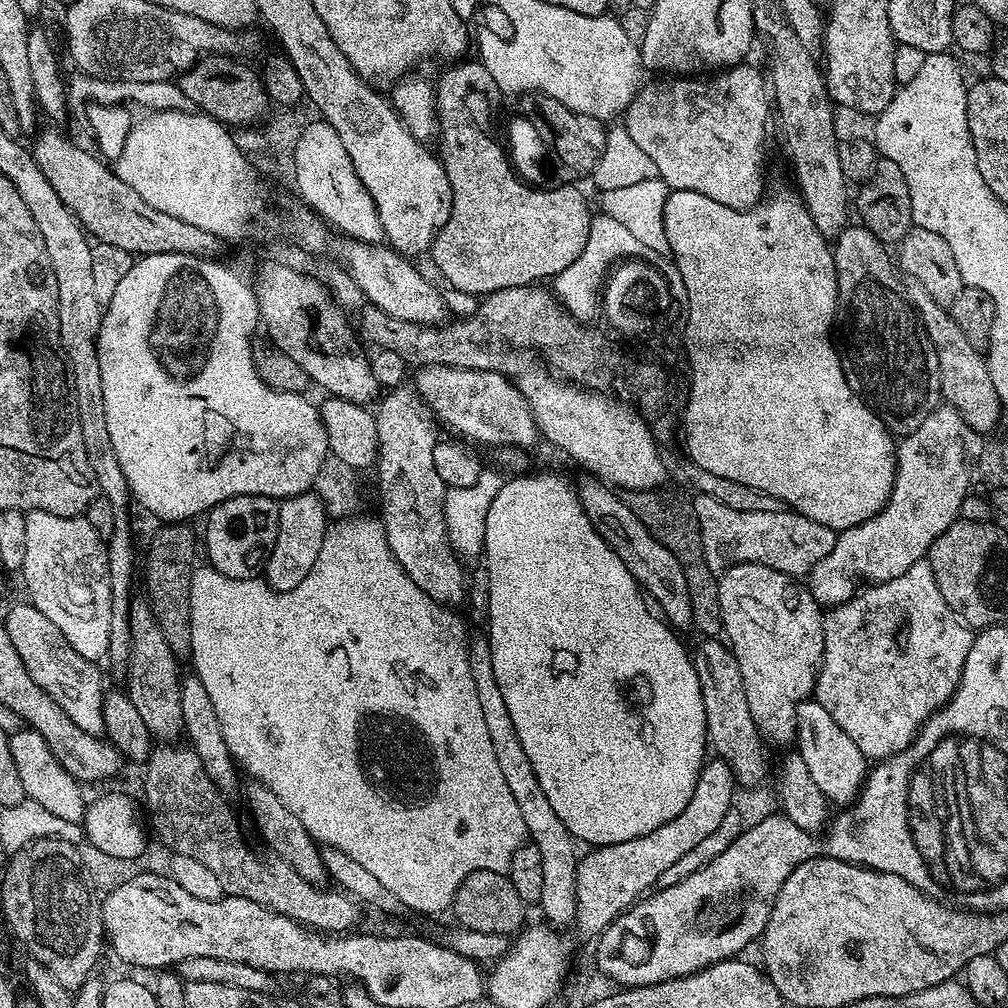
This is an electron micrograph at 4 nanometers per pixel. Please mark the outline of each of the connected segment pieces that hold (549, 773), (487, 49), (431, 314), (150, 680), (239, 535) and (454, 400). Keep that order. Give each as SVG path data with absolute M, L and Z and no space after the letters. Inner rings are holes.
M540 472L537 476L532 475L516 474L505 479L502 490L498 490L498 494L494 494L494 502L490 502L490 514L486 514L486 538L484 539L482 561L484 560L484 568L488 571L488 632L486 631L486 639L490 646L490 658L494 658L494 678L498 678L498 690L502 690L506 710L510 710L514 731L518 734L518 742L522 742L522 750L526 750L526 758L530 758L530 766L534 766L534 774L538 774L538 783L546 793L550 806L554 806L558 818L562 818L562 822L566 822L566 830L570 830L570 834L577 841L585 840L588 846L630 842L630 838L642 838L642 834L650 834L650 830L658 830L658 826L662 826L662 822L670 822L670 818L678 818L678 814L682 814L682 810L686 810L686 802L690 802L690 794L694 794L694 786L700 777L700 770L706 763L704 748L706 752L708 744L708 723L706 722L706 706L702 706L702 686L698 686L698 674L692 665L689 649L684 649L683 642L676 637L679 635L650 607L640 585L632 577L630 570L626 570L626 562L622 562L622 558L618 558L618 554L605 542L602 534L598 534L598 530L594 530L590 518L586 516L586 510L582 510L582 502L577 489L573 485L571 488L562 477L555 476L552 472Z
M568 10L560 12L560 16L564 16L564 20L568 20L568 28L556 28L556 32L514 32L510 40L503 40L494 34L490 34L487 30L480 30L480 33L475 33L474 44L480 47L478 59L481 64L486 66L486 70L490 70L490 75L493 76L494 82L498 82L501 93L508 92L524 92L523 94L543 94L550 98L558 98L558 102L562 102L562 106L566 106L570 110L574 110L580 114L590 114L594 118L605 122L611 121L611 116L627 113L629 106L632 105L632 97L636 95L641 87L642 79L640 80L640 72L642 73L642 65L640 63L640 45L632 36L619 24L616 20L611 20L611 15L605 14L602 16L587 16L586 14L577 14L576 16L568 16Z
M345 239L343 243L344 245L340 248L341 252L344 253L343 267L348 275L352 277L352 281L359 285L365 301L371 307L390 314L390 318L402 318L406 322L414 322L415 324L440 326L449 319L448 308L444 305L443 294L412 265L415 263L409 257L401 256L400 253L388 247L387 243L384 242L365 244L362 240Z
M147 602L129 603L128 625L130 654L126 665L126 691L130 702L138 706L138 715L142 717L142 722L146 722L146 730L153 741L179 741L184 731L180 693L182 672L176 669L176 656L172 653L175 652L174 646L168 641L158 618L152 613L152 605Z
M235 496L207 513L207 520L208 525L204 528L204 536L202 532L203 547L204 544L208 547L207 563L230 578L251 580L259 577L262 572L261 565L267 561L268 555L272 553L272 547L280 533L279 503L268 496Z
M429 364L417 372L420 373L416 376L414 387L432 411L433 417L441 425L449 424L456 431L453 433L459 434L465 441L528 450L538 440L536 420L530 406L519 387L513 381L511 384L503 371Z

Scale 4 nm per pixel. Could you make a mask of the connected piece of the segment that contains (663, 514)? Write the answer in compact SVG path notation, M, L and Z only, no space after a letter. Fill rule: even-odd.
M667 487L643 488L637 492L623 493L626 506L642 518L642 526L678 558L678 566L682 566L682 574L686 574L686 586L690 586L690 606L692 607L692 628L700 631L704 638L716 638L724 631L722 622L722 606L718 602L718 586L720 581L717 573L706 566L706 554L702 550L702 534L698 514L694 510L689 497L679 496L676 492L667 492Z

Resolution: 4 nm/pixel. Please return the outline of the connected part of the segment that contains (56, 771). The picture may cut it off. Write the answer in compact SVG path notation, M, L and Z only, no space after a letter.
M23 728L9 735L10 754L18 769L18 778L21 779L22 790L27 799L37 802L44 810L55 814L72 823L79 823L84 819L87 811L87 801L82 794L83 787L79 781L63 770L50 748L36 731Z

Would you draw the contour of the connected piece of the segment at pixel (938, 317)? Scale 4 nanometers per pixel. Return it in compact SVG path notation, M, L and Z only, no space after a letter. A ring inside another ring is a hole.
M907 279L904 289L920 314L920 321L924 323L930 342L934 342L940 367L940 394L943 403L960 411L968 425L976 432L987 434L994 431L1002 415L1002 409L1000 395L994 390L994 382L990 382L990 370L985 353L973 346L970 338L962 334L962 326L954 322L951 311L934 298L930 298L930 294L926 294L925 288L917 279Z

